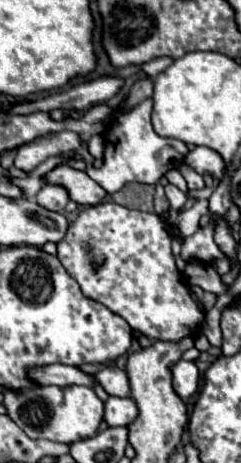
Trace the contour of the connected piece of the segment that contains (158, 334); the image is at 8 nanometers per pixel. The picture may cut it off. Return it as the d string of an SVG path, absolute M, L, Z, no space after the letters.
M100 203L84 209L70 225L64 241L58 243L58 259L64 269L76 279L86 297L106 305L110 311L120 315L134 331L140 331L142 335L156 341L180 343L184 337L200 335L206 317L192 299L188 281L176 267L170 249L173 237L172 227L164 223L156 213L126 209L116 203Z

